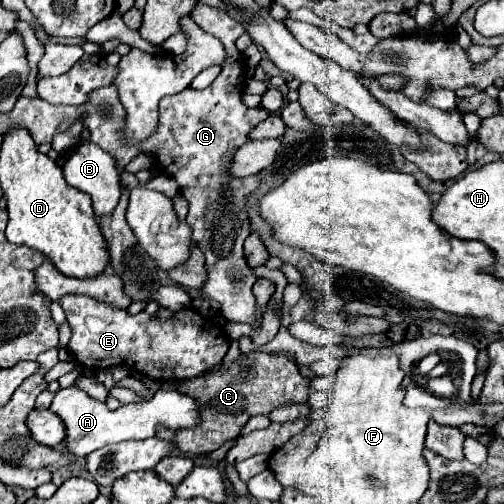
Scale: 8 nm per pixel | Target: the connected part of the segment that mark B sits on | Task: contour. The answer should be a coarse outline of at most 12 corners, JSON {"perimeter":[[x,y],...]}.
{"perimeter":[[74,138],[62,172],[90,194],[96,216],[114,212],[122,192],[116,160]]}

